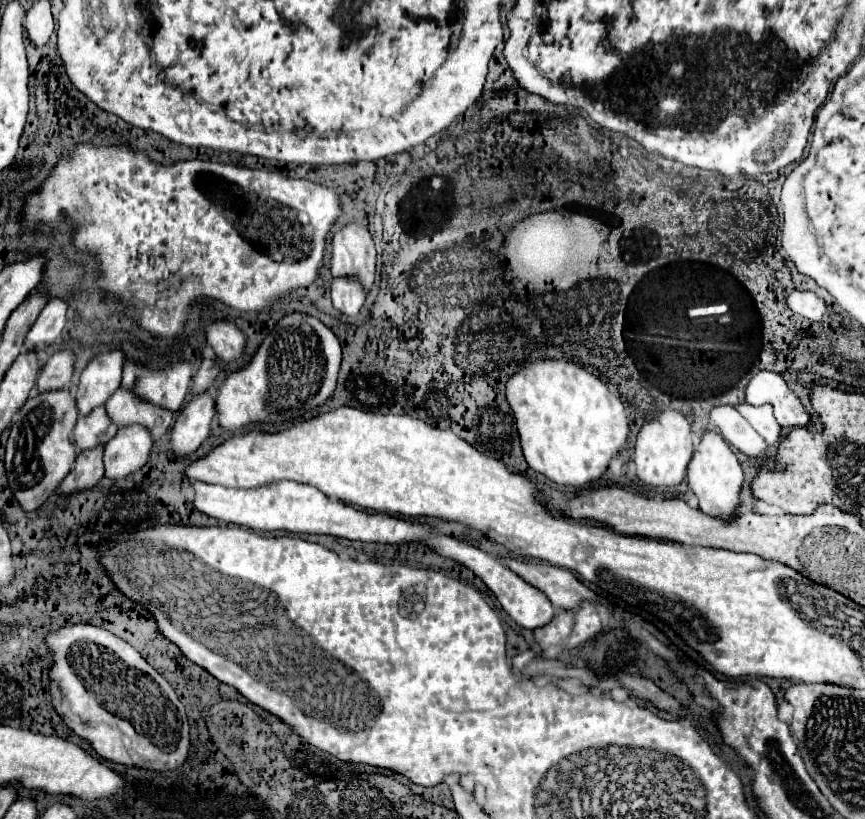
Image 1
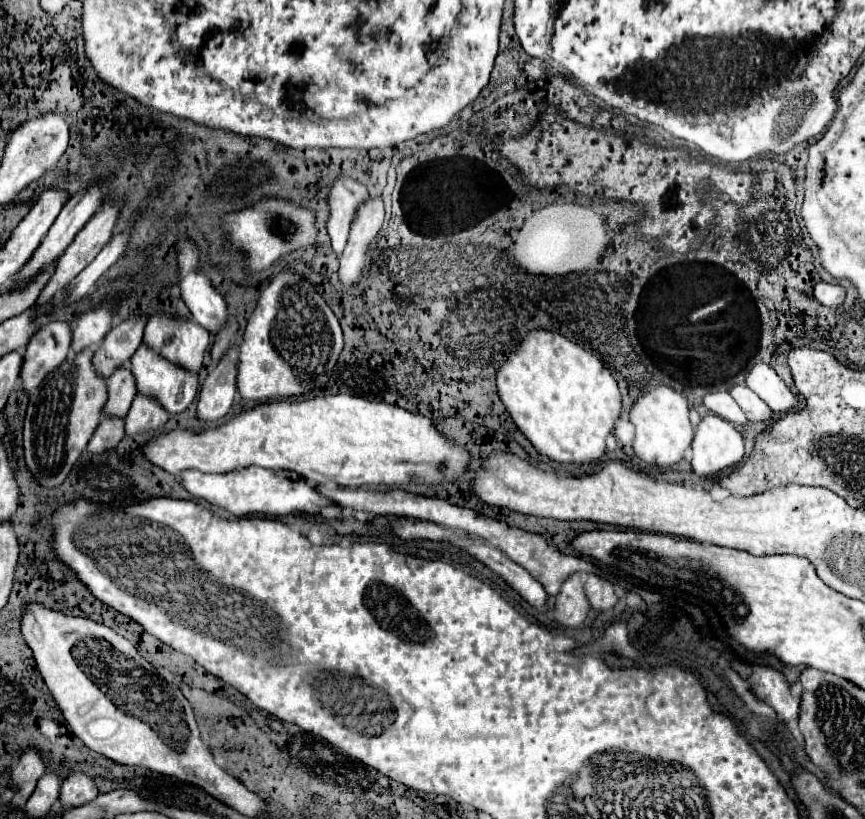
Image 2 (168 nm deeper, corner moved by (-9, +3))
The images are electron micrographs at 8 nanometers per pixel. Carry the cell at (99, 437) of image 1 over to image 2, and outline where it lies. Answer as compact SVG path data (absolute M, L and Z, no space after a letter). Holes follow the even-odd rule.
M126 363L108 377L108 403L104 407L104 415L118 413L118 417L124 417L136 393L138 391L136 391L134 375L130 371L130 365Z

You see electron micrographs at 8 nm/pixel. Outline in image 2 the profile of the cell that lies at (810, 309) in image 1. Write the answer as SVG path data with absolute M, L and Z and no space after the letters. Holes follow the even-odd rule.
M818 281L814 285L814 297L818 303L822 303L826 307L838 307L838 305L842 305L842 301L846 297L846 289L838 283Z

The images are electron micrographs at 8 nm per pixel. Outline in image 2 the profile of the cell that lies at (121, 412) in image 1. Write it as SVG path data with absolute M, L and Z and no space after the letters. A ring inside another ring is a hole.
M142 343L136 349L136 353L132 355L130 369L134 373L138 391L154 397L164 409L168 409L168 413L180 413L180 411L184 411L192 403L192 399L196 397L196 393L198 393L198 375L194 371L188 371L188 369L184 369L184 367L168 361L166 357L162 357L160 353L156 353L146 343Z

